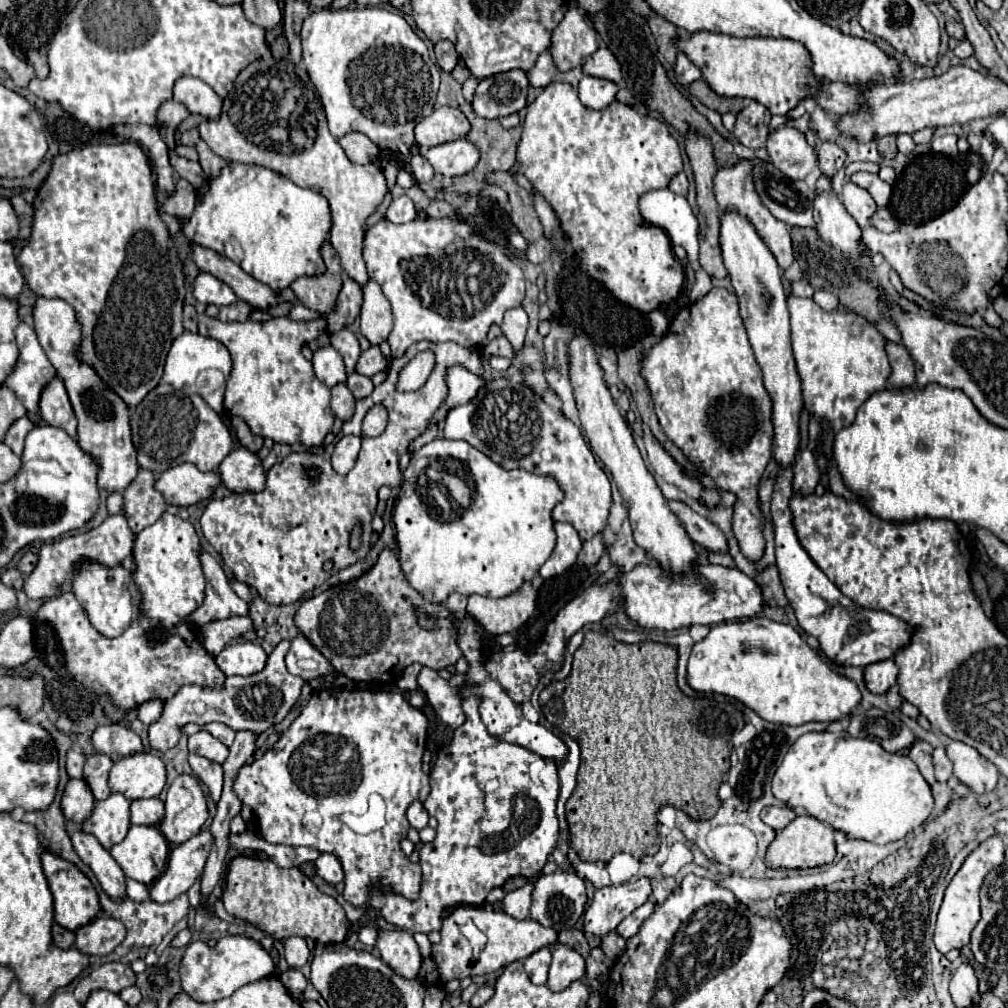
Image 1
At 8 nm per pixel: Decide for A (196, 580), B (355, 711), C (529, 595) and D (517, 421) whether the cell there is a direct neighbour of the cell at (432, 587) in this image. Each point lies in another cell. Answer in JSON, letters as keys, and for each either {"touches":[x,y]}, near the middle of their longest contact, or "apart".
{"A":"apart","B":"apart","C":{"touches":[502,596]},"D":{"touches":[514,468]}}

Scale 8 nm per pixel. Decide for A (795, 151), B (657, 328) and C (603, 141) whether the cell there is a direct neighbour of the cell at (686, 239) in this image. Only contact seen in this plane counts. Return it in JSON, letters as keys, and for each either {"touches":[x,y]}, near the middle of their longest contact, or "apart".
{"A":"apart","B":"apart","C":{"touches":[646,221]}}

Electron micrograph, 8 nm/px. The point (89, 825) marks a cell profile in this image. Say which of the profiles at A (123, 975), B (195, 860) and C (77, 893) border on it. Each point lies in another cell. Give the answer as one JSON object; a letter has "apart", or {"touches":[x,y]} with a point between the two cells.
{"A":"apart","B":"apart","C":"apart"}

